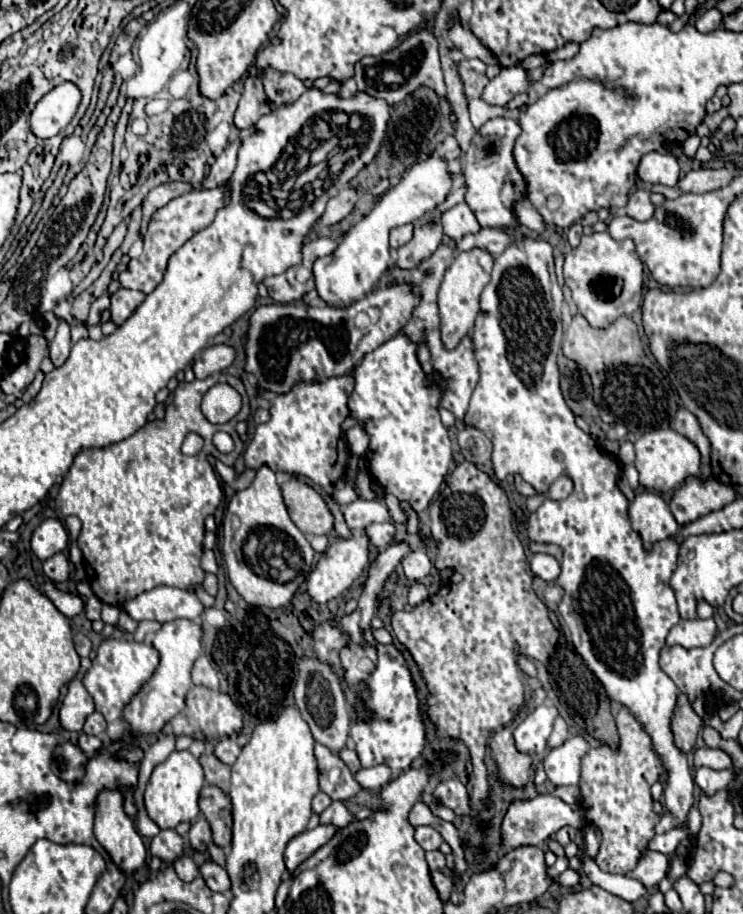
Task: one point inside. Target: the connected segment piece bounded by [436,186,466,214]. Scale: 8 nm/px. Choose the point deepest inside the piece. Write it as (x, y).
(455, 197)

